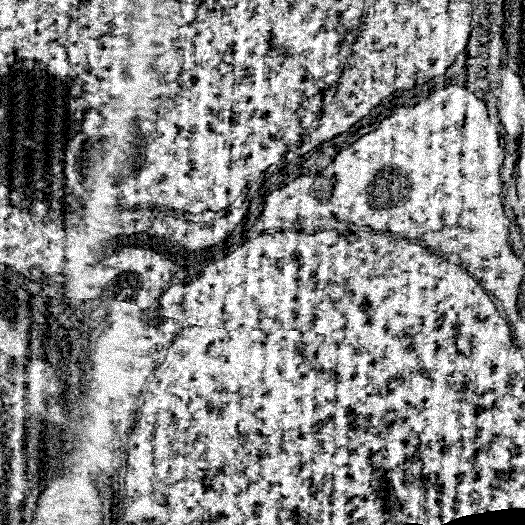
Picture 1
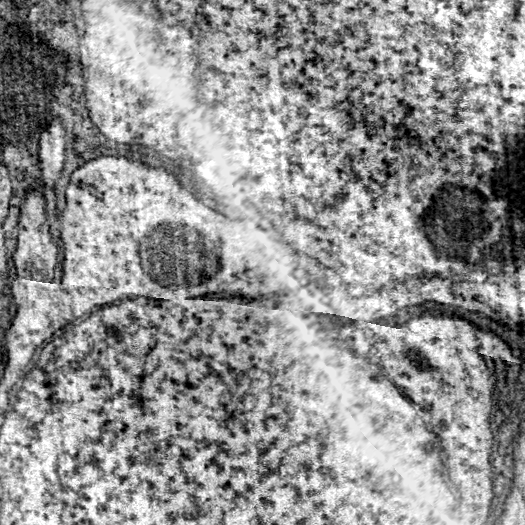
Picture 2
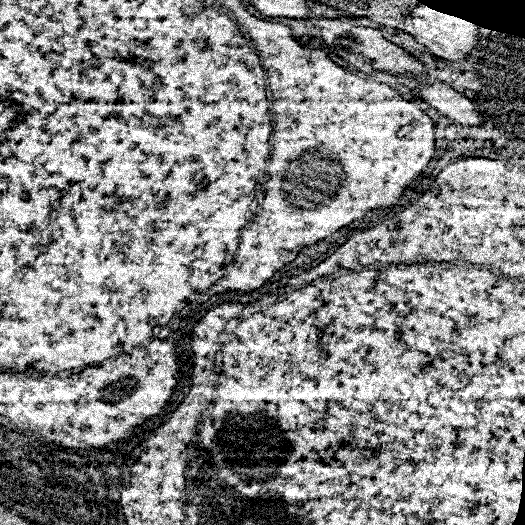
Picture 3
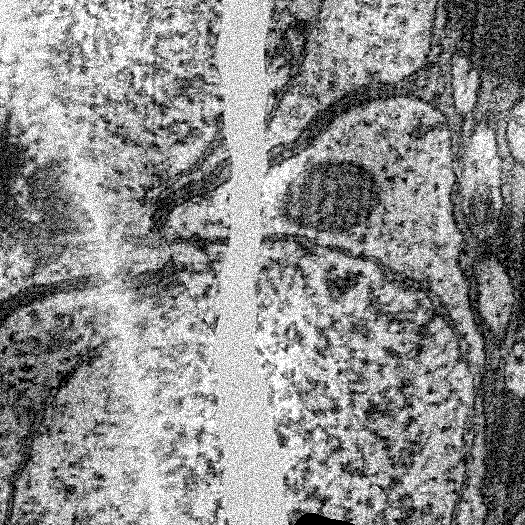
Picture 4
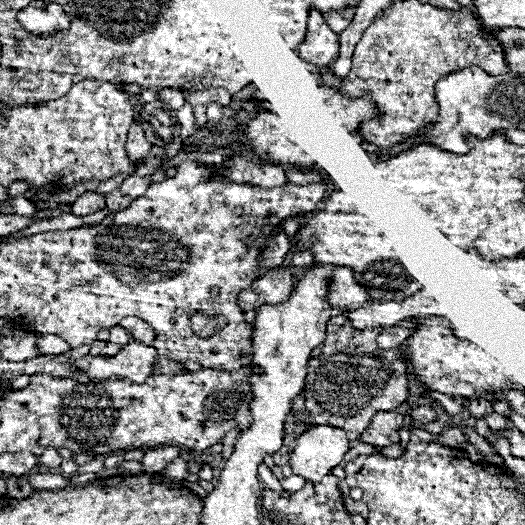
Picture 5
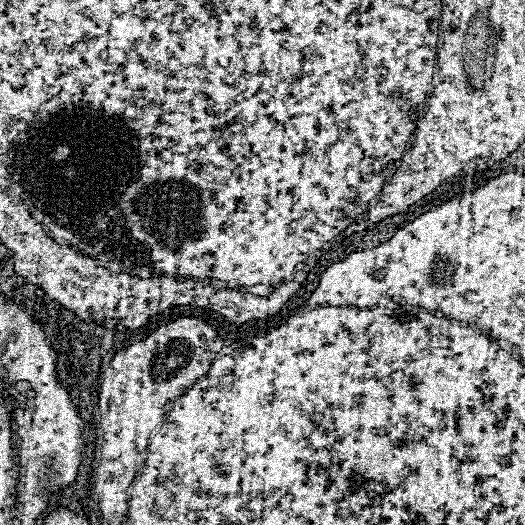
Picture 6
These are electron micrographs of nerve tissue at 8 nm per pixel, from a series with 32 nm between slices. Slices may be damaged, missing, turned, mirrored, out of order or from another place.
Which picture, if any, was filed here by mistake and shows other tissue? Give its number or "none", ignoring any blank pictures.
5

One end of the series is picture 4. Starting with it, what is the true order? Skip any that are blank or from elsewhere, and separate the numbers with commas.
4, 2, 3, 1, 6

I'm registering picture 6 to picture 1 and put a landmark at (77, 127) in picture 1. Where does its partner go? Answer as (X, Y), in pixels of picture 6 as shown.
(138, 169)

